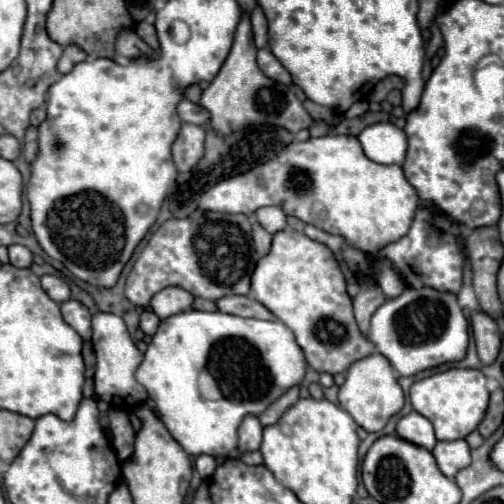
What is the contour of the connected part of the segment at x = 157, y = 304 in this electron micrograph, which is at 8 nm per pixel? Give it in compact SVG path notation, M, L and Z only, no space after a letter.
M166 287L152 297L150 307L160 319L166 319L174 313L188 311L192 307L192 301L194 301L194 297L188 291L184 291L180 287Z

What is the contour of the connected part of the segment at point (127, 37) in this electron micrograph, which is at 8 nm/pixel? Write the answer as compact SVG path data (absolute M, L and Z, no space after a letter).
M122 29L116 39L116 55L122 55L128 59L142 57L142 55L150 57L152 49L134 33L134 29Z

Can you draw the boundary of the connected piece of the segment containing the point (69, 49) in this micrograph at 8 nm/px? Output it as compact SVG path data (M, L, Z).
M66 45L64 53L62 53L60 61L58 61L58 71L68 73L76 63L80 63L84 59L86 59L86 53L78 45Z

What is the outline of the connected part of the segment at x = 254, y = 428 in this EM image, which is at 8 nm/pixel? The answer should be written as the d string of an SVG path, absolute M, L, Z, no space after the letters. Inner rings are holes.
M250 415L238 427L238 453L258 451L260 443L262 443L262 425L258 417Z

